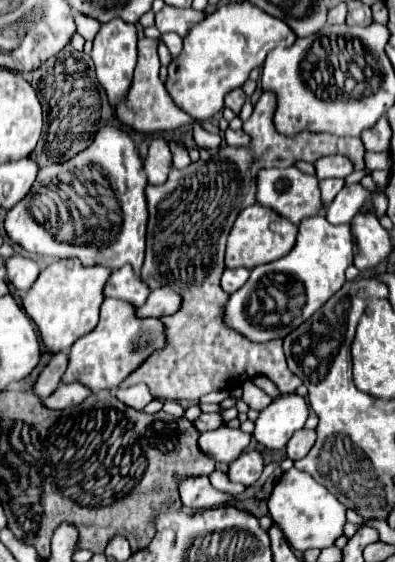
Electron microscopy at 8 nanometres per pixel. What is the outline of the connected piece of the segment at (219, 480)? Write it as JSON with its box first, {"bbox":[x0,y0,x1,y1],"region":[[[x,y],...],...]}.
{"bbox":[210,470,246,495],"region":[[[214,470],[214,472],[210,474],[210,482],[212,482],[212,486],[214,486],[216,490],[230,492],[232,495],[240,494],[240,492],[246,490],[244,484],[232,484],[232,482],[228,480],[228,474],[222,472],[222,470]]]}

